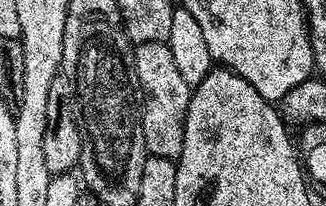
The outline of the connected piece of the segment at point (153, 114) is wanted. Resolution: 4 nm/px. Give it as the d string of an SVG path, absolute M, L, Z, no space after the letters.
M137 43L134 48L134 70L136 71L138 91L142 97L140 125L146 150L149 156L177 161L182 154L184 123L188 109L184 104L184 91L190 85L179 73L167 43Z

